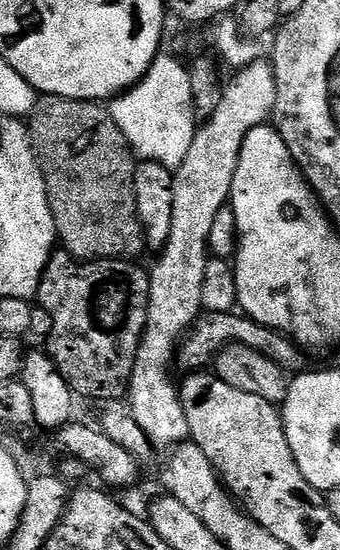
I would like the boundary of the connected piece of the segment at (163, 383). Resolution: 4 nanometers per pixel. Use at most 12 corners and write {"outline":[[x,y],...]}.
{"outline":[[257,60],[225,83],[174,171],[128,412],[151,447],[190,436],[170,365],[202,309],[240,148],[271,121]]}

